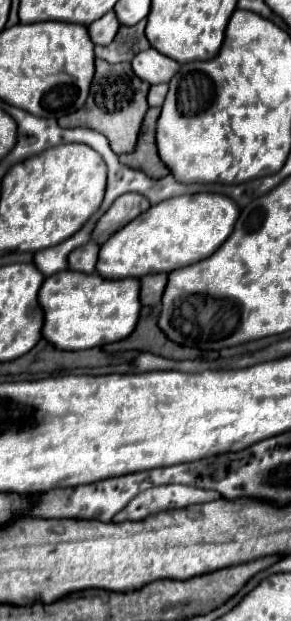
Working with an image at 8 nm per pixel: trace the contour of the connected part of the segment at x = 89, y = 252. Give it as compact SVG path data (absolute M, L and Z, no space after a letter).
M89 241L87 245L73 249L73 253L69 255L69 269L81 273L93 273L97 255L99 255L99 247L93 241Z

